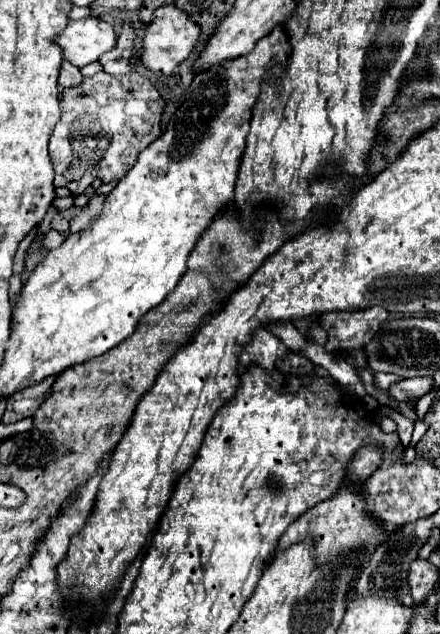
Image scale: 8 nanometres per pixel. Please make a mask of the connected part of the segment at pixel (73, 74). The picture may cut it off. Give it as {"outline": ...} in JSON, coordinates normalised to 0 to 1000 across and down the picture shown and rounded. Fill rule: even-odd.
{"outline":[[[145,96],[141,99],[141,109],[136,109],[136,125],[132,131],[141,137],[177,137],[177,131],[186,131],[191,118],[182,115],[177,106],[168,106],[159,96]]]}

